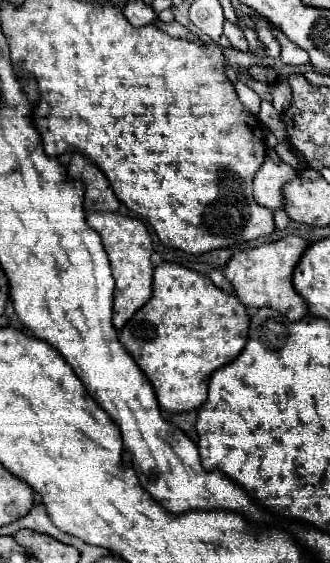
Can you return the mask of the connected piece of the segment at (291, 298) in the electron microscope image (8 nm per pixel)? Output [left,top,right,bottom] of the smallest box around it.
[222,235,308,321]

